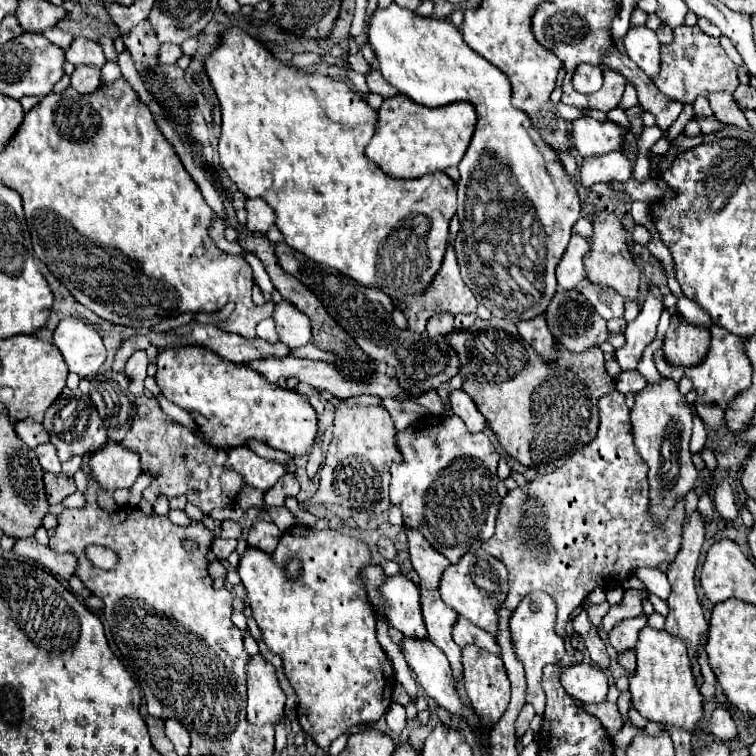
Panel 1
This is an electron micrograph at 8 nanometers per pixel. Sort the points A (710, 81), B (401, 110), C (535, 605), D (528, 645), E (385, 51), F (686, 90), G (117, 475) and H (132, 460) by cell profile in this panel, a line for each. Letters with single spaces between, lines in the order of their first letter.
A F
B
C D
E
G H

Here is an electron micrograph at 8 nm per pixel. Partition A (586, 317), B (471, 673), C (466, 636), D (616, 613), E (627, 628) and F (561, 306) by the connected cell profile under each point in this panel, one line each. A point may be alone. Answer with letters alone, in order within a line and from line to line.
A F
B
C
D
E

